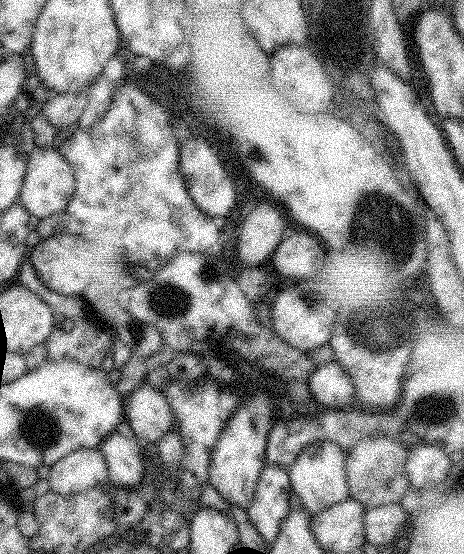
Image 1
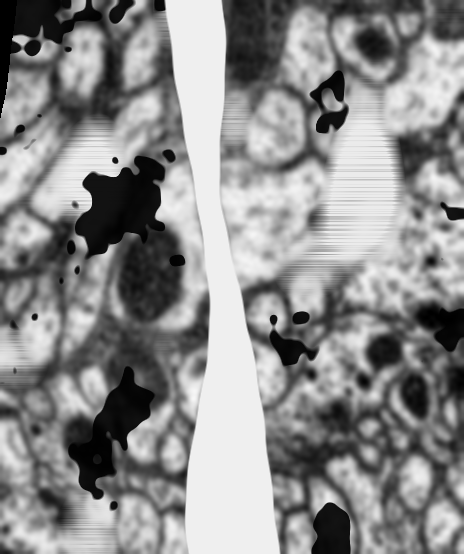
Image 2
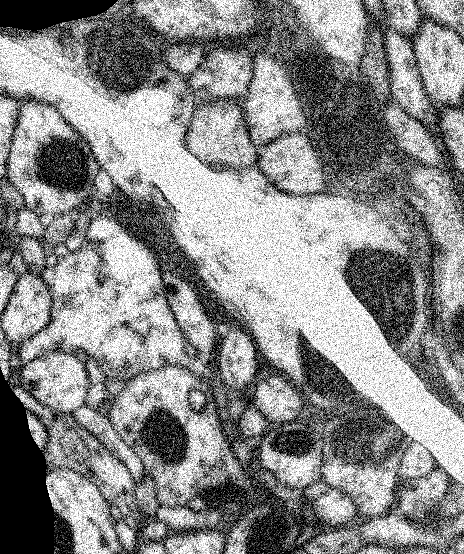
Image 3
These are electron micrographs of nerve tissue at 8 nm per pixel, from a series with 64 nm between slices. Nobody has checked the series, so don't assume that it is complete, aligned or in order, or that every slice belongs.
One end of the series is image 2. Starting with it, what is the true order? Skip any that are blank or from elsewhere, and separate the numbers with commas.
2, 1, 3

